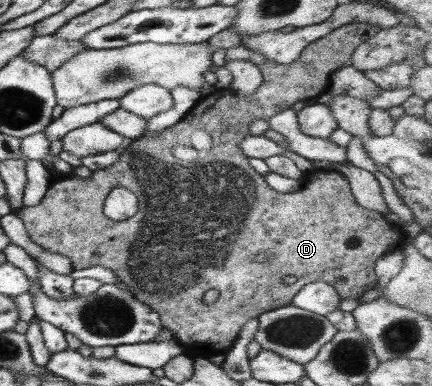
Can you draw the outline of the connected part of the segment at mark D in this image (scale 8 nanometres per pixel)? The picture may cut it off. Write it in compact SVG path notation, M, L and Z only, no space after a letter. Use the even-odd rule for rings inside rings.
M362 22L346 24L346 26L342 26L334 30L334 32L330 32L330 35L308 44L308 46L302 50L300 57L294 60L290 65L278 64L277 62L266 59L260 52L252 51L244 45L236 44L234 48L226 52L225 59L226 61L244 60L254 63L261 77L260 86L254 94L250 96L238 96L232 93L230 88L216 89L214 93L202 97L197 102L197 105L191 108L190 112L188 112L180 122L174 124L174 126L169 126L160 131L156 137L141 137L140 139L132 141L131 144L124 149L122 155L118 156L118 160L116 160L114 164L91 172L88 178L80 178L80 176L71 174L53 179L44 198L40 201L40 204L26 207L22 206L22 209L18 210L18 216L22 219L22 222L24 222L30 240L50 252L67 256L72 263L73 270L82 270L94 266L109 268L113 274L119 278L123 287L134 295L134 298L147 304L152 310L160 314L159 319L161 320L161 324L172 331L174 339L177 339L184 347L192 346L201 356L213 357L214 355L222 354L232 346L232 343L240 334L242 327L250 318L257 317L259 314L269 311L270 309L280 308L283 305L292 305L294 296L296 296L306 284L324 282L330 284L330 286L338 292L341 299L354 298L358 300L368 291L370 284L377 284L375 262L382 256L382 253L386 254L386 252L393 251L394 249L402 250L406 243L405 234L403 234L402 229L403 225L392 225L379 212L374 212L373 210L368 210L360 206L351 193L347 178L336 171L307 169L307 176L303 178L302 186L296 193L282 193L276 192L276 190L270 190L270 186L268 186L263 179L263 175L256 172L256 170L248 164L248 157L242 155L240 142L246 140L248 136L252 136L248 128L250 123L254 122L254 120L267 121L271 116L274 116L274 114L290 109L298 100L318 97L319 95L327 93L331 86L330 78L332 74L334 74L336 70L340 70L340 68L352 66L351 60L354 52L356 52L356 48L358 48L360 44L364 44L366 40L370 40L370 38L374 37L379 30L380 28L376 26L370 26L370 24L364 24ZM194 130L204 130L204 132L210 134L210 138L212 138L210 148L198 150L198 154L202 152L204 158L196 158L194 162L186 162L186 160L174 158L174 154L172 154L174 142L182 142L182 138L184 138L184 142L186 142L186 140L188 140L186 136L190 136ZM114 187L127 188L138 197L138 212L133 217L127 218L126 220L110 220L107 216L104 216L103 206L105 198ZM286 275L296 276L296 283L290 285L284 284L282 279Z

